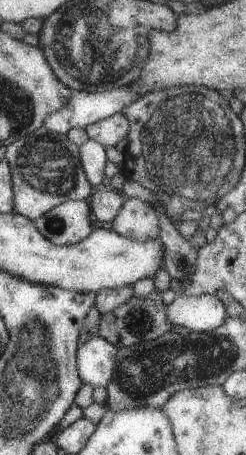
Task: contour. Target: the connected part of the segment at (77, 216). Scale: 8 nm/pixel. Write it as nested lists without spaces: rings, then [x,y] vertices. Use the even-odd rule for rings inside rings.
[[[73,200],[50,209],[33,223],[49,243],[56,246],[70,246],[91,235],[93,230],[90,216],[88,201]]]

